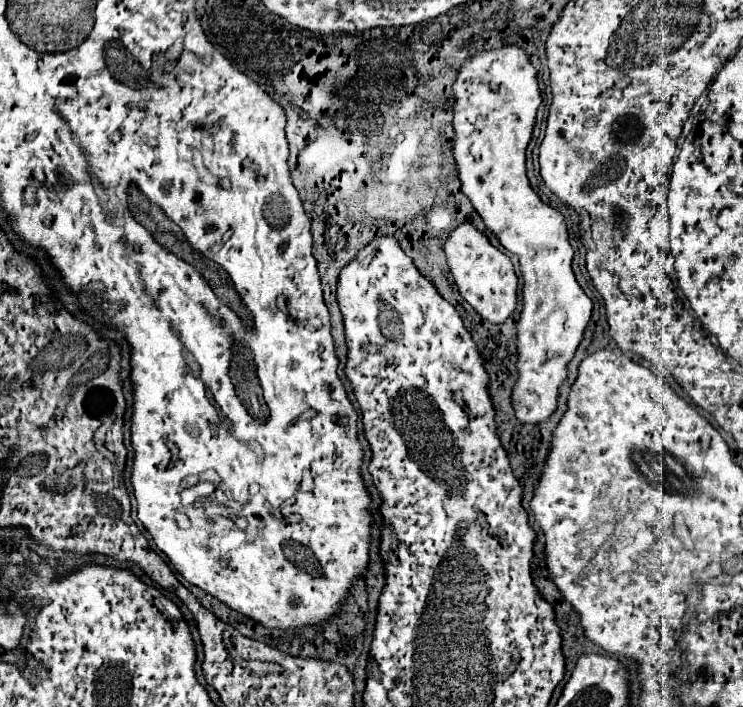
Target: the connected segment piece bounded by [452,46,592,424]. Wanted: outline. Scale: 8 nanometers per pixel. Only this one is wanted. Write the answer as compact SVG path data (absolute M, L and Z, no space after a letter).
M510 46L510 48L498 48L480 52L478 56L470 58L468 64L460 70L456 82L454 82L454 160L458 164L460 182L464 194L474 204L476 212L482 216L488 230L496 234L500 244L518 256L520 272L524 278L522 288L522 314L518 320L518 384L514 386L514 410L516 418L522 422L542 422L556 410L556 396L558 388L564 382L568 370L568 362L572 360L584 330L592 316L592 300L584 294L580 284L574 278L574 272L570 268L574 250L568 242L568 228L564 222L564 216L556 210L544 204L538 194L532 190L528 178L526 178L526 146L532 136L536 108L540 106L540 88L536 80L536 68L530 64L528 56L522 48Z

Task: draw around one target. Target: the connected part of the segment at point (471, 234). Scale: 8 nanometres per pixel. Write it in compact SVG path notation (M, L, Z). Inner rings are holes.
M472 224L458 226L444 244L448 264L454 276L454 282L462 294L462 298L488 322L502 324L510 318L518 304L518 278L514 274L512 262L506 254L494 248L488 238L478 232Z

